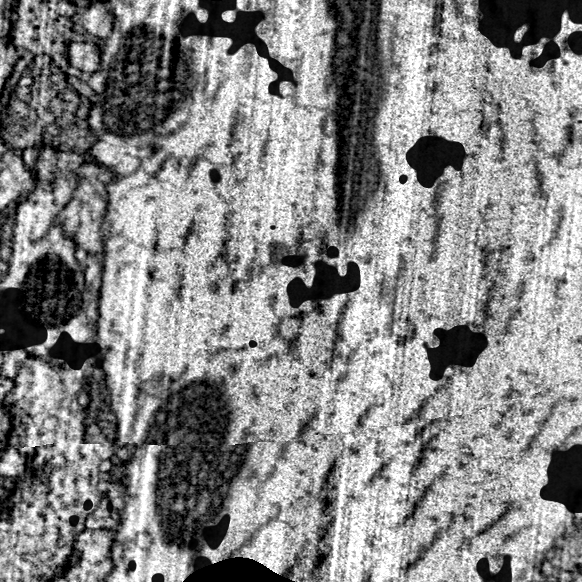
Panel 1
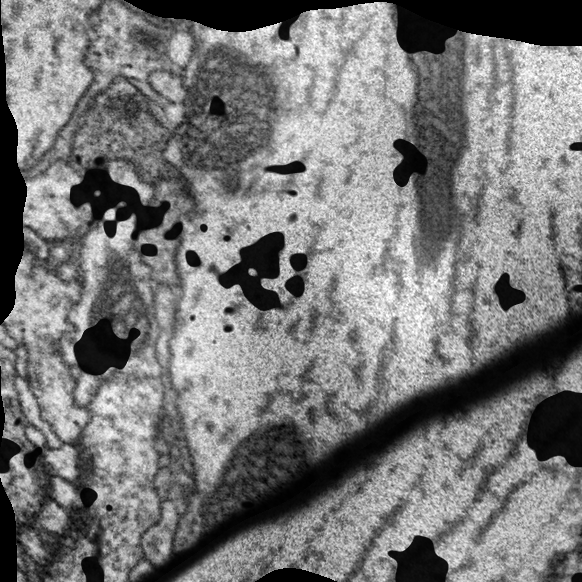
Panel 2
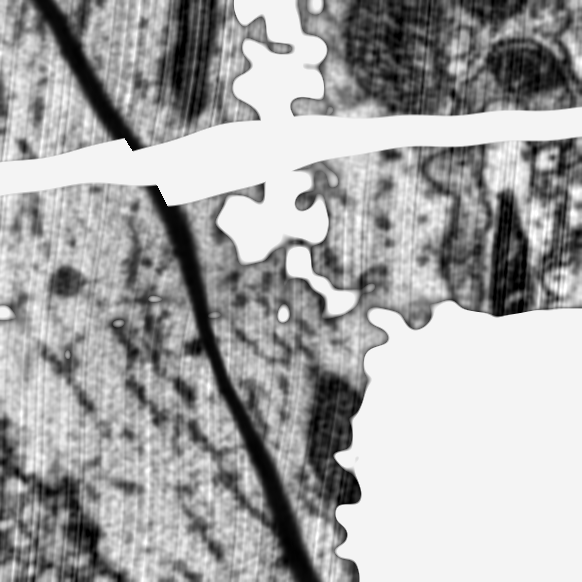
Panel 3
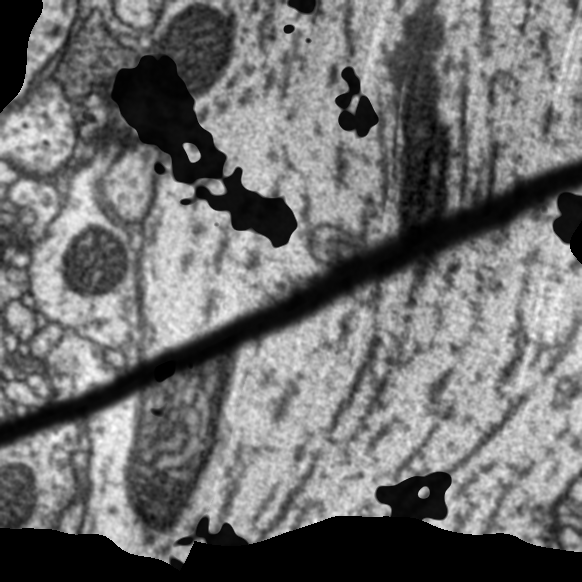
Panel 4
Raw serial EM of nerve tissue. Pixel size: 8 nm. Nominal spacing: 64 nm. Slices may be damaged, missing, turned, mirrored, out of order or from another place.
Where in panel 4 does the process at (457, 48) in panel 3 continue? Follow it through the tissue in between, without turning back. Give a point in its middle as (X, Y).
(134, 8)

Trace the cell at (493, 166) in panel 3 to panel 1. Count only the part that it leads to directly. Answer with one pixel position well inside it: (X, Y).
(42, 304)

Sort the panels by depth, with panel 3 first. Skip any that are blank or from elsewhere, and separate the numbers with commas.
3, 2, 1, 4

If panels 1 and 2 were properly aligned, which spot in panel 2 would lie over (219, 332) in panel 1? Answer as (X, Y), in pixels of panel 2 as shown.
(294, 386)

